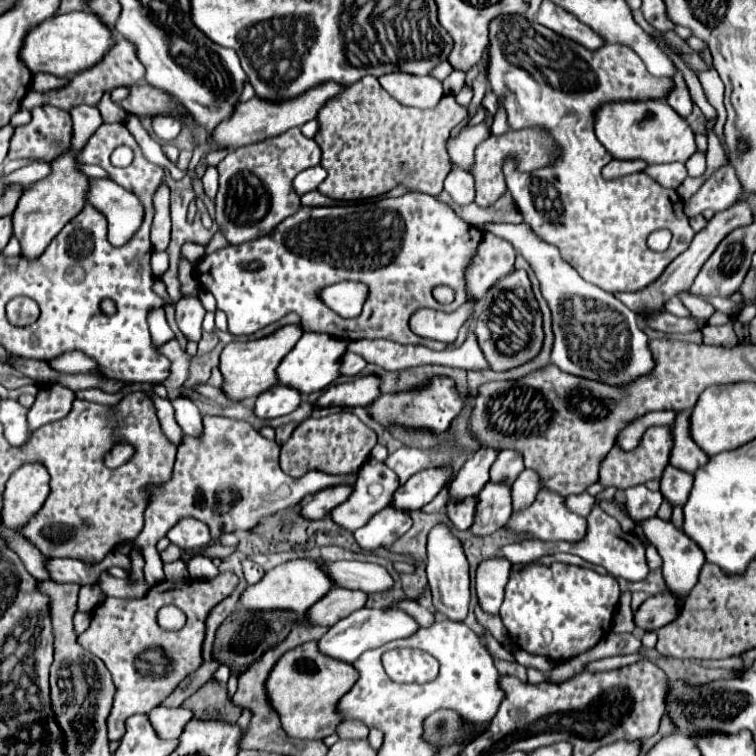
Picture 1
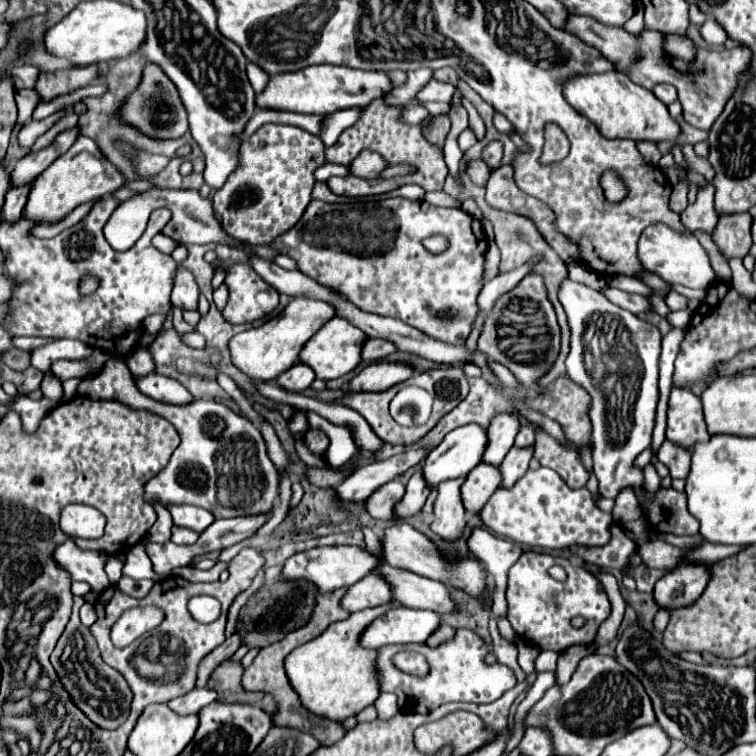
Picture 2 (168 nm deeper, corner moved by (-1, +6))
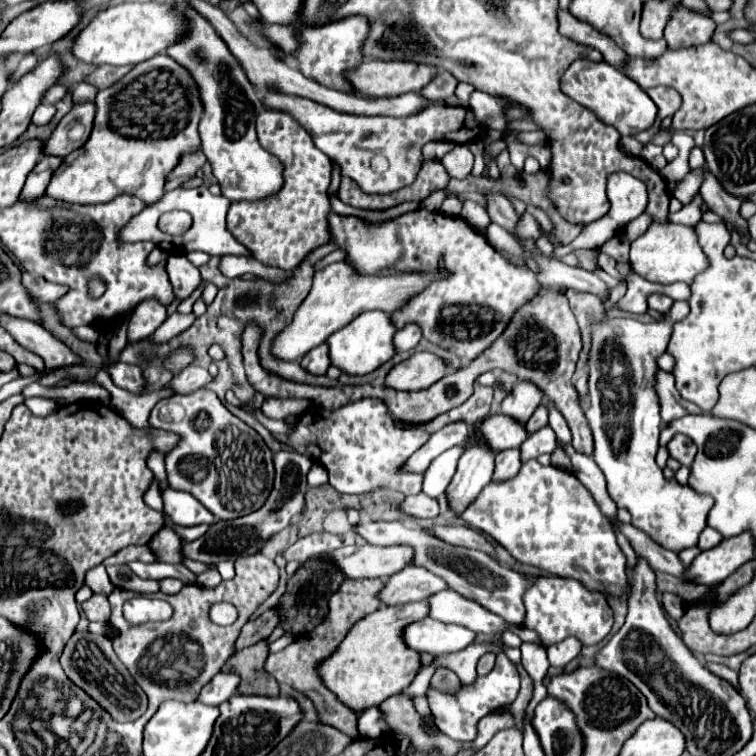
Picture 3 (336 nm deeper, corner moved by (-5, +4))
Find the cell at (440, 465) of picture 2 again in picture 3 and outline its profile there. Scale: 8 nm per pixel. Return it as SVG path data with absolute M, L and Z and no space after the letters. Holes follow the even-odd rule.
M496 413L488 421L484 421L484 427L480 427L480 435L484 435L484 439L488 439L488 443L492 443L496 451L504 451L520 447L528 437L528 431L526 425L518 419Z

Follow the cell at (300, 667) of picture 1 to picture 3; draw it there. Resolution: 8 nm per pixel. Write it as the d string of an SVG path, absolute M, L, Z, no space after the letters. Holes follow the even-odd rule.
M428 601L384 605L352 627L350 635L336 649L336 655L330 655L324 663L320 663L320 677L324 679L324 685L338 695L338 701L352 707L352 711L362 711L380 705L384 699L404 691L412 683L422 663L420 651L410 649L404 643L404 629L418 619L426 619L418 617L418 613L428 617Z

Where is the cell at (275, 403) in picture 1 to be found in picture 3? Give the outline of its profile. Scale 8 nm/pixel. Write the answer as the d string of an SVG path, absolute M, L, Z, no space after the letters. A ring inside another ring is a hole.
M324 341L324 343L320 343L318 347L314 347L312 351L308 351L308 355L304 355L304 357L302 357L300 365L302 365L306 371L314 373L314 375L324 375L324 373L326 373L326 369L330 367L328 343Z

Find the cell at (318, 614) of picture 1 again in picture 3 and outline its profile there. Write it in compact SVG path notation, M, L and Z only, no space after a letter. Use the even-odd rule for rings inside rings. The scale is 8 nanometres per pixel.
M412 565L404 567L404 571L398 571L386 581L380 599L384 605L410 603L410 601L428 599L444 589L448 589L448 583L444 579L440 579L438 575L430 573L420 565Z

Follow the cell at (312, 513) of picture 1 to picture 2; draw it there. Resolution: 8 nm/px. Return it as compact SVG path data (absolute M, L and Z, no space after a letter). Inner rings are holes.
M410 449L410 451L390 457L386 461L374 461L374 463L362 465L348 479L344 479L344 483L334 487L334 493L340 501L360 503L380 485L384 485L392 479L398 479L400 473L404 473L406 469L410 469L416 463L422 463L426 453L428 453L426 449L416 449L416 451Z

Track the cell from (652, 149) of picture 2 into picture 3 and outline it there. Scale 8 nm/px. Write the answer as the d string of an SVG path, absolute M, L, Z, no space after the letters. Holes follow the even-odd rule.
M622 137L620 139L620 145L624 147L624 151L628 153L628 155L634 155L634 157L638 157L640 155L640 151L642 151L642 143L638 143L634 137Z

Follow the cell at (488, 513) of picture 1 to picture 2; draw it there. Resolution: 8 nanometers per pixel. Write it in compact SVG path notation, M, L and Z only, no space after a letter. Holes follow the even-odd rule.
M512 447L508 451L508 455L504 457L502 465L500 465L500 473L502 473L502 489L512 489L516 485L516 481L520 477L524 477L524 473L528 471L528 463L532 459L532 447L530 449L516 449Z

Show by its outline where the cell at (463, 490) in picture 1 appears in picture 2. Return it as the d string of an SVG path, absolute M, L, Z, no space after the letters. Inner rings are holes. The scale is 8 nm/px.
M512 413L496 415L488 427L488 443L482 453L482 463L498 467L504 455L512 449L518 429L520 429L520 421L516 415Z

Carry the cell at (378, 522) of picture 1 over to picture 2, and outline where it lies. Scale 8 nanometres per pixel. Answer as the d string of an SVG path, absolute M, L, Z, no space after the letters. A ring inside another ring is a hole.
M420 471L414 473L410 477L408 485L406 485L404 497L394 505L394 521L408 519L408 517L416 515L422 509L428 493L430 493L430 489L428 489L428 485L424 485L424 479L420 477Z

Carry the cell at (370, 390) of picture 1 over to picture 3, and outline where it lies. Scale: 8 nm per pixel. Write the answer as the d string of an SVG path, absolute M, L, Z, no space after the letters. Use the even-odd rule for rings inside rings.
M426 351L414 353L410 359L402 361L388 373L384 385L400 391L426 389L438 379L442 379L446 375L446 369L448 369L448 363L442 357Z

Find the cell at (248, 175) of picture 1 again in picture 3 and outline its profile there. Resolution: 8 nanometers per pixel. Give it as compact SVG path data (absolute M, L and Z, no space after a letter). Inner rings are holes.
M264 109L256 117L256 131L260 145L284 163L286 183L276 195L264 201L232 203L228 211L228 231L260 263L292 271L308 253L332 241L328 225L332 209L326 193L332 179L332 163L320 149L316 149L308 131L290 113Z

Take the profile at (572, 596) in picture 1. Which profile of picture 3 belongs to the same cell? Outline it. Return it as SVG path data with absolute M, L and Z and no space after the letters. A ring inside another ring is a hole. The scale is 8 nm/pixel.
M536 577L536 587L524 595L526 605L526 627L532 627L544 645L556 645L566 637L580 639L582 645L600 643L612 629L612 609L604 595L596 595L594 591L584 591L580 583L572 579L556 579L556 577Z

